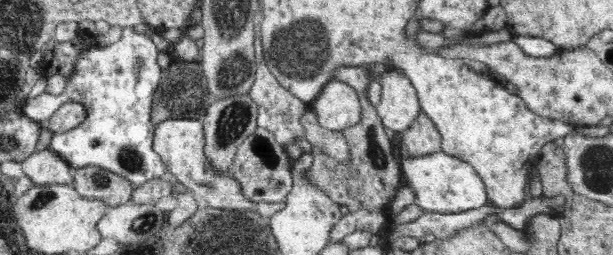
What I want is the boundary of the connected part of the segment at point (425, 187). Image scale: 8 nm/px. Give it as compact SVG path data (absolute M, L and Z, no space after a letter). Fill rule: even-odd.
M443 152L435 154L419 155L414 158L413 154L401 154L399 158L401 174L407 187L415 193L416 204L426 212L437 212L438 214L461 214L469 209L481 208L489 205L485 185L479 174L475 173L473 167L467 162L454 158Z

